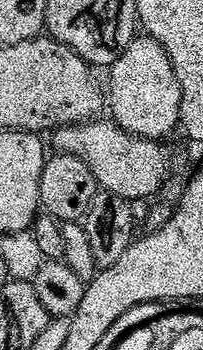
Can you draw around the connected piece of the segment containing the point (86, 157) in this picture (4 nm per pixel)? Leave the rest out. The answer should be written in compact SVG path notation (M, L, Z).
M93 121L90 123L78 123L74 127L61 127L51 136L55 150L61 155L73 155L82 161L94 173L97 188L101 191L109 191L126 200L149 199L159 196L164 190L164 184L169 182L172 171L172 155L163 151L161 144L155 139L140 139L137 135L127 135L121 127L117 127L111 121Z

